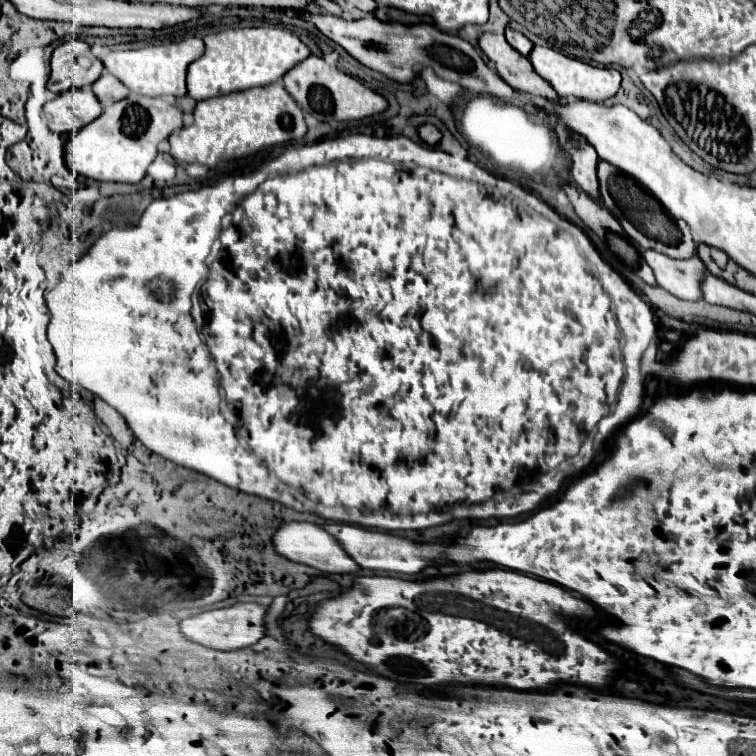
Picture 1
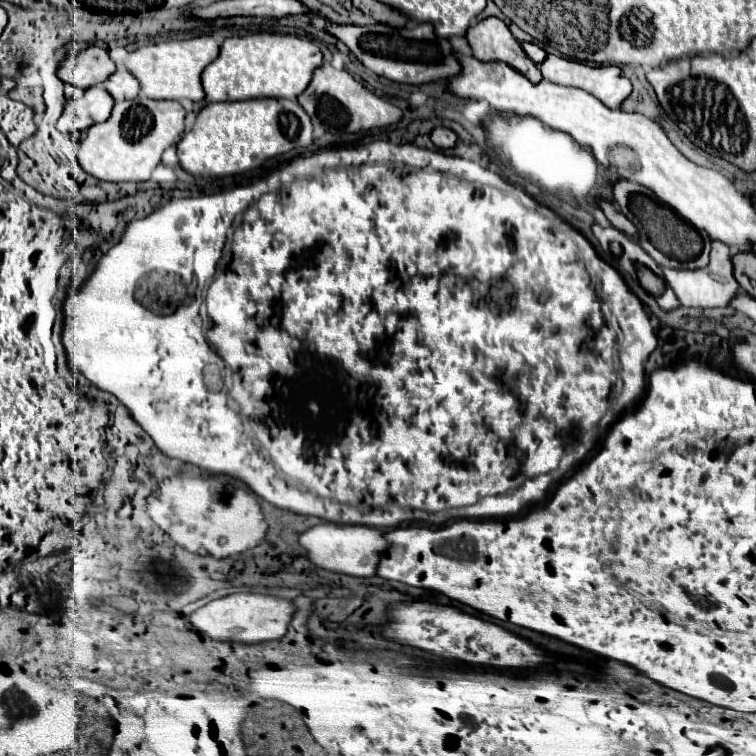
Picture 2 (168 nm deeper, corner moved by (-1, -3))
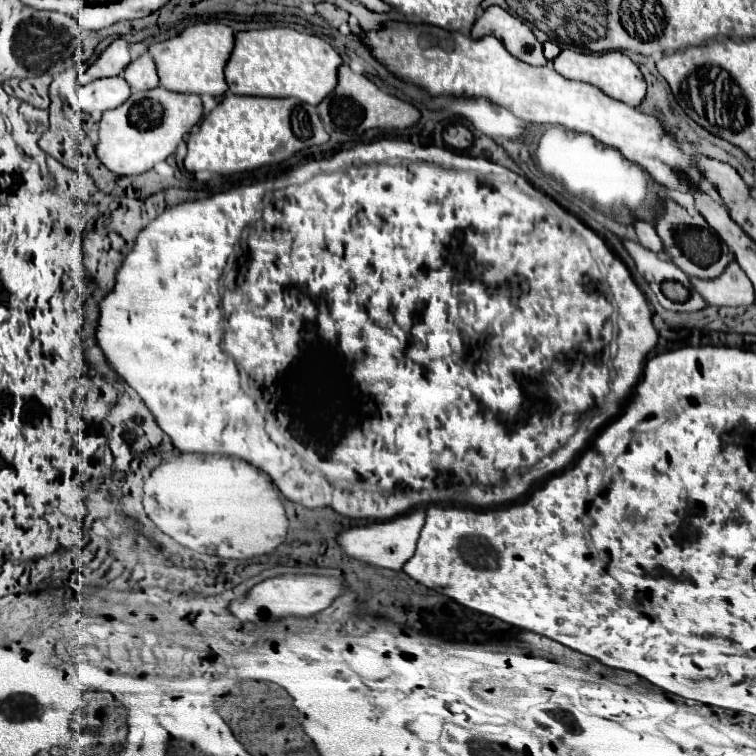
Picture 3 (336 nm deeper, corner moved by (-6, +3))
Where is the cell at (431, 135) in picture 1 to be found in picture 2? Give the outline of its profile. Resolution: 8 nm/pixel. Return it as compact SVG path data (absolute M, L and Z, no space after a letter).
M435 127L431 133L431 141L439 147L439 149L453 149L457 143L457 133L447 127Z

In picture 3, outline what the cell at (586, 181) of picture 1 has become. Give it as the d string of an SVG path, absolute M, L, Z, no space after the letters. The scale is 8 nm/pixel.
M636 219L634 221L634 231L636 231L636 237L638 237L638 243L640 245L644 245L646 249L650 249L654 253L660 253L662 251L662 241L658 239L652 223L646 223L646 221Z

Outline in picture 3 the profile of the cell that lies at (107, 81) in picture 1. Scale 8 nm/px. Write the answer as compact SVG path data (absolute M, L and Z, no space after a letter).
M144 53L142 57L138 57L136 61L132 61L124 71L122 77L128 81L132 91L142 91L142 89L150 89L150 87L158 87L158 75L156 75L156 67L154 61L150 59L148 53Z

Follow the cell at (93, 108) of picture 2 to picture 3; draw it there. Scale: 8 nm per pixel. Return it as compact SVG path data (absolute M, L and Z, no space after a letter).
M108 77L78 87L78 105L82 113L100 115L108 109L116 109L130 97L130 87L122 77Z

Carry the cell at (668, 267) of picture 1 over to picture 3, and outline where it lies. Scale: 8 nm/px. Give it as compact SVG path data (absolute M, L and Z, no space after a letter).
M732 261L716 279L690 277L690 287L710 305L750 305L754 303L754 287L736 261Z

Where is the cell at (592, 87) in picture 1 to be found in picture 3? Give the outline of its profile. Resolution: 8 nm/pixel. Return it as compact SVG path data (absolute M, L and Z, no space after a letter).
M562 49L562 53L552 61L554 69L566 77L566 79L574 79L574 81L584 81L584 83L592 83L596 85L600 91L604 91L606 95L634 105L638 107L638 103L644 99L646 95L646 81L638 69L636 63L632 63L632 59L624 53L604 53L604 55L584 55L584 53L576 53L572 49Z

